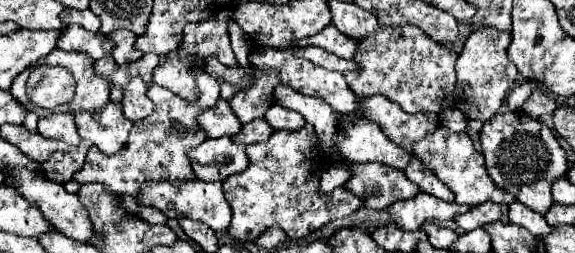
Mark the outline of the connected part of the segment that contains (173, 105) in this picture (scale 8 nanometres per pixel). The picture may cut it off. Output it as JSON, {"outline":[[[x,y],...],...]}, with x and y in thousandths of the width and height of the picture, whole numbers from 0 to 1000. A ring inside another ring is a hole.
{"outline":[[[329,221],[329,245],[339,253],[339,324],[346,348],[346,387],[339,403],[325,403],[315,379],[263,332],[256,379],[270,403],[270,435],[249,466],[231,482],[231,506],[224,522],[224,553],[221,577],[210,585],[210,601],[197,609],[197,617],[183,617],[172,585],[158,585],[148,632],[148,656],[134,680],[134,696],[127,696],[127,711],[134,711],[137,727],[155,727],[155,719],[176,719],[183,727],[193,759],[200,767],[221,767],[221,775],[238,775],[245,759],[245,735],[252,719],[308,719],[308,711],[339,711],[325,601],[339,577],[346,577],[350,561],[357,561],[357,522],[350,522],[350,506],[343,506],[343,458],[350,443],[357,443],[357,427],[367,427],[370,403],[381,395],[381,324],[363,300],[360,285],[353,285],[346,269],[346,237],[343,221]],[[301,506],[322,506],[329,522],[311,514],[308,530],[294,530]]]}

